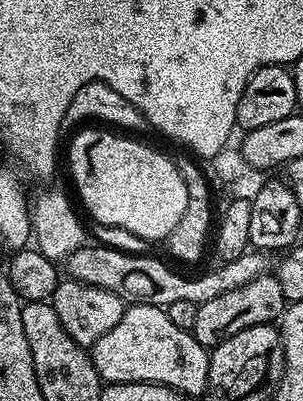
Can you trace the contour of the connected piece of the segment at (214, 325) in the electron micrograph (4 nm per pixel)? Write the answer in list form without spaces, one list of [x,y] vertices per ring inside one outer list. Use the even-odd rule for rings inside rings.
[[[266,272],[251,280],[251,284],[243,284],[243,288],[231,288],[223,292],[223,296],[215,296],[215,300],[200,303],[195,316],[195,328],[191,333],[195,340],[199,340],[199,344],[212,348],[224,338],[235,336],[235,332],[243,332],[243,328],[264,326],[280,319],[286,306],[279,280],[272,273]]]

